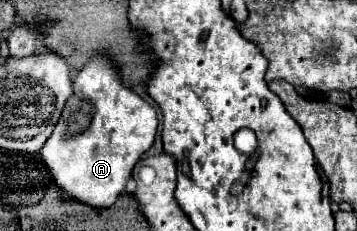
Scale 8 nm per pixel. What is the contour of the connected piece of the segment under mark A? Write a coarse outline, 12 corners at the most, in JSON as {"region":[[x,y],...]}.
{"region":[[92,55],[40,149],[72,199],[110,207],[156,111]]}

